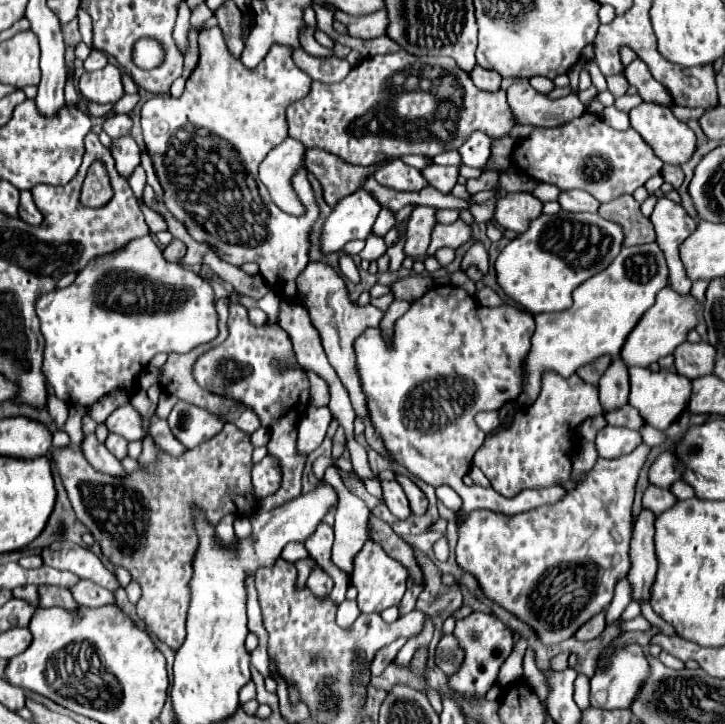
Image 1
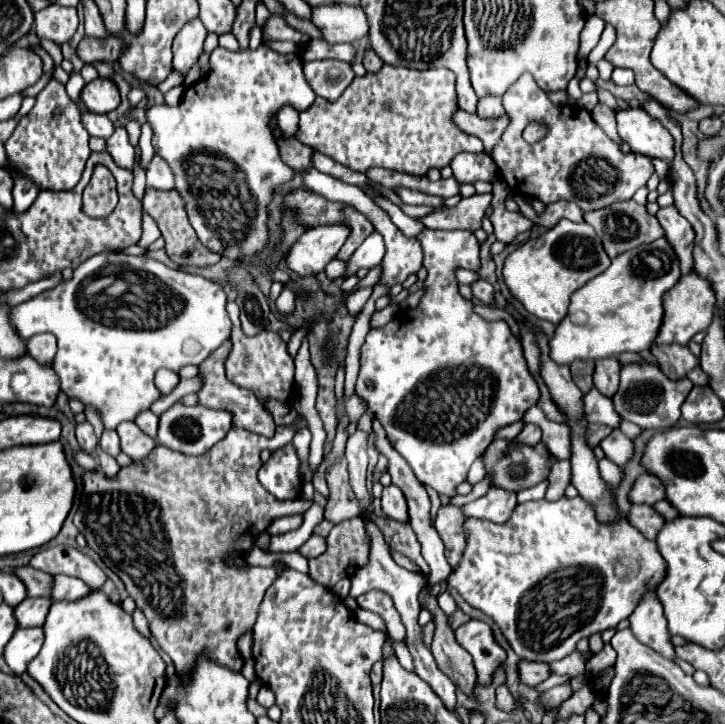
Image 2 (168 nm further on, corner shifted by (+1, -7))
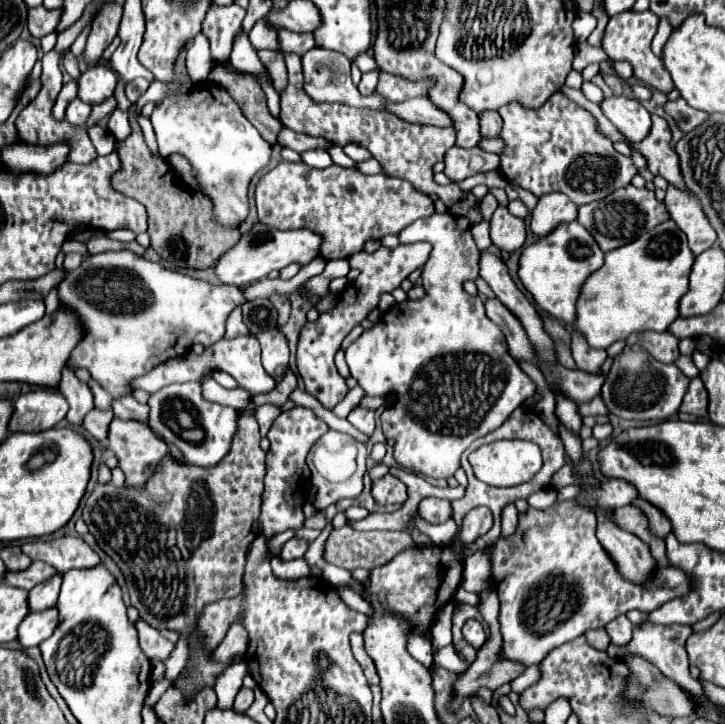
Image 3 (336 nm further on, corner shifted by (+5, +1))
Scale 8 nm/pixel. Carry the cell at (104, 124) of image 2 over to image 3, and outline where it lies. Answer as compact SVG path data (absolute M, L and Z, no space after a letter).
M74 97L66 109L66 121L72 125L84 125L86 119L90 117L92 107L84 101L80 101L80 97Z

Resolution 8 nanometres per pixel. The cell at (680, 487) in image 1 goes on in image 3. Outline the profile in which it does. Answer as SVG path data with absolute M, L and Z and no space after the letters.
M636 499L632 504L640 507L642 511L646 511L650 533L652 533L654 537L666 539L666 535L670 533L670 523L668 523L668 519L664 519L664 517L662 517L662 513L654 509L654 505L648 505L648 503L646 503L646 501L642 501L642 499Z

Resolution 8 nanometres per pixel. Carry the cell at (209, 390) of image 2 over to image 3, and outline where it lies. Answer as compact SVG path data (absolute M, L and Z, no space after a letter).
M262 405L256 409L256 419L260 423L262 437L266 437L266 433L270 431L270 427L278 415L280 415L280 407L276 407L276 405Z

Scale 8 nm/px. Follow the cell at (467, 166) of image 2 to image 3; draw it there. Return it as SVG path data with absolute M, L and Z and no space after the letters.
M452 147L444 157L444 165L446 165L444 175L450 181L458 183L458 181L464 181L470 175L498 169L500 157L496 153L486 153L480 147L474 147L474 149Z

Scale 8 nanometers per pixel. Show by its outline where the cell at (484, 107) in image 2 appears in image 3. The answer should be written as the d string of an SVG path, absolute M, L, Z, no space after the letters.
M484 111L480 115L480 131L482 137L500 137L502 117L496 111Z

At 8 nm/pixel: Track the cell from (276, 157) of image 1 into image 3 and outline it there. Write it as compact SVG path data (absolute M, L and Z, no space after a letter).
M262 49L258 51L262 63L266 65L270 77L272 77L272 85L278 93L282 93L282 89L286 87L288 83L288 77L286 77L286 63L284 63L284 55L278 53L278 51L270 51L270 49Z

